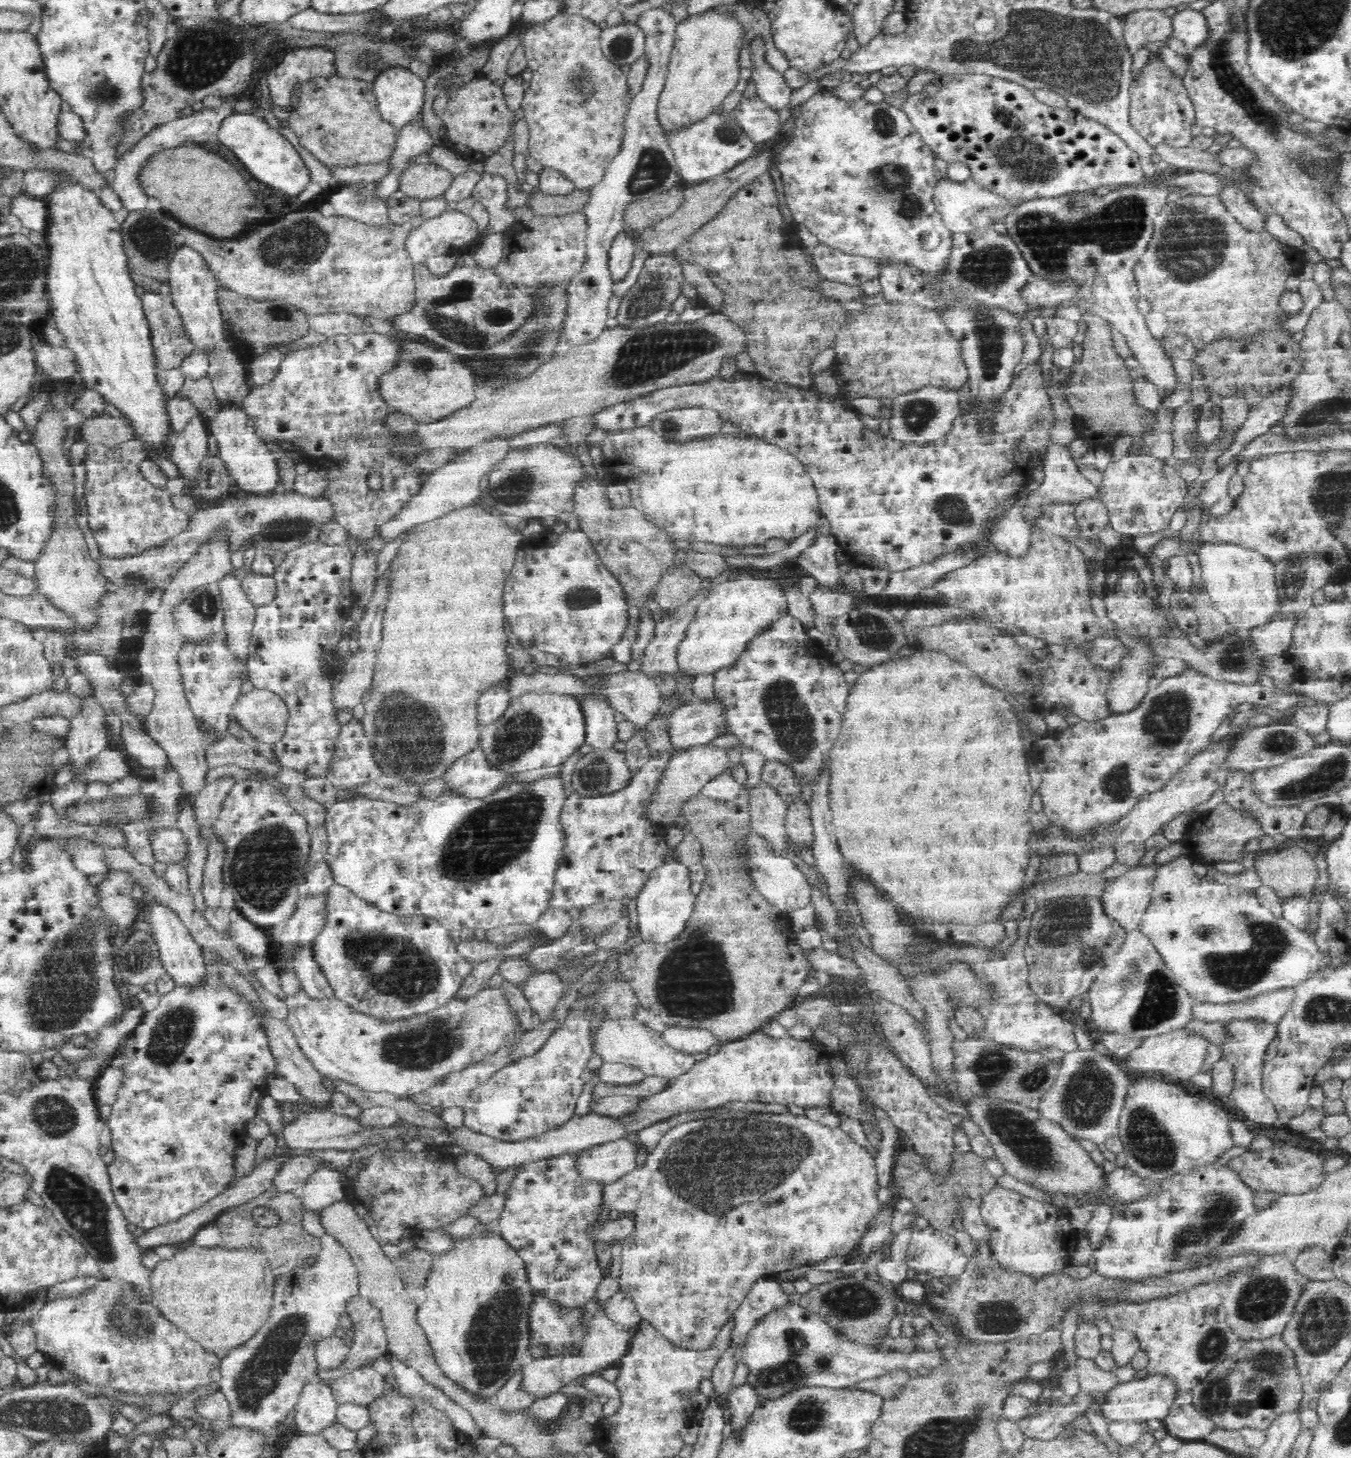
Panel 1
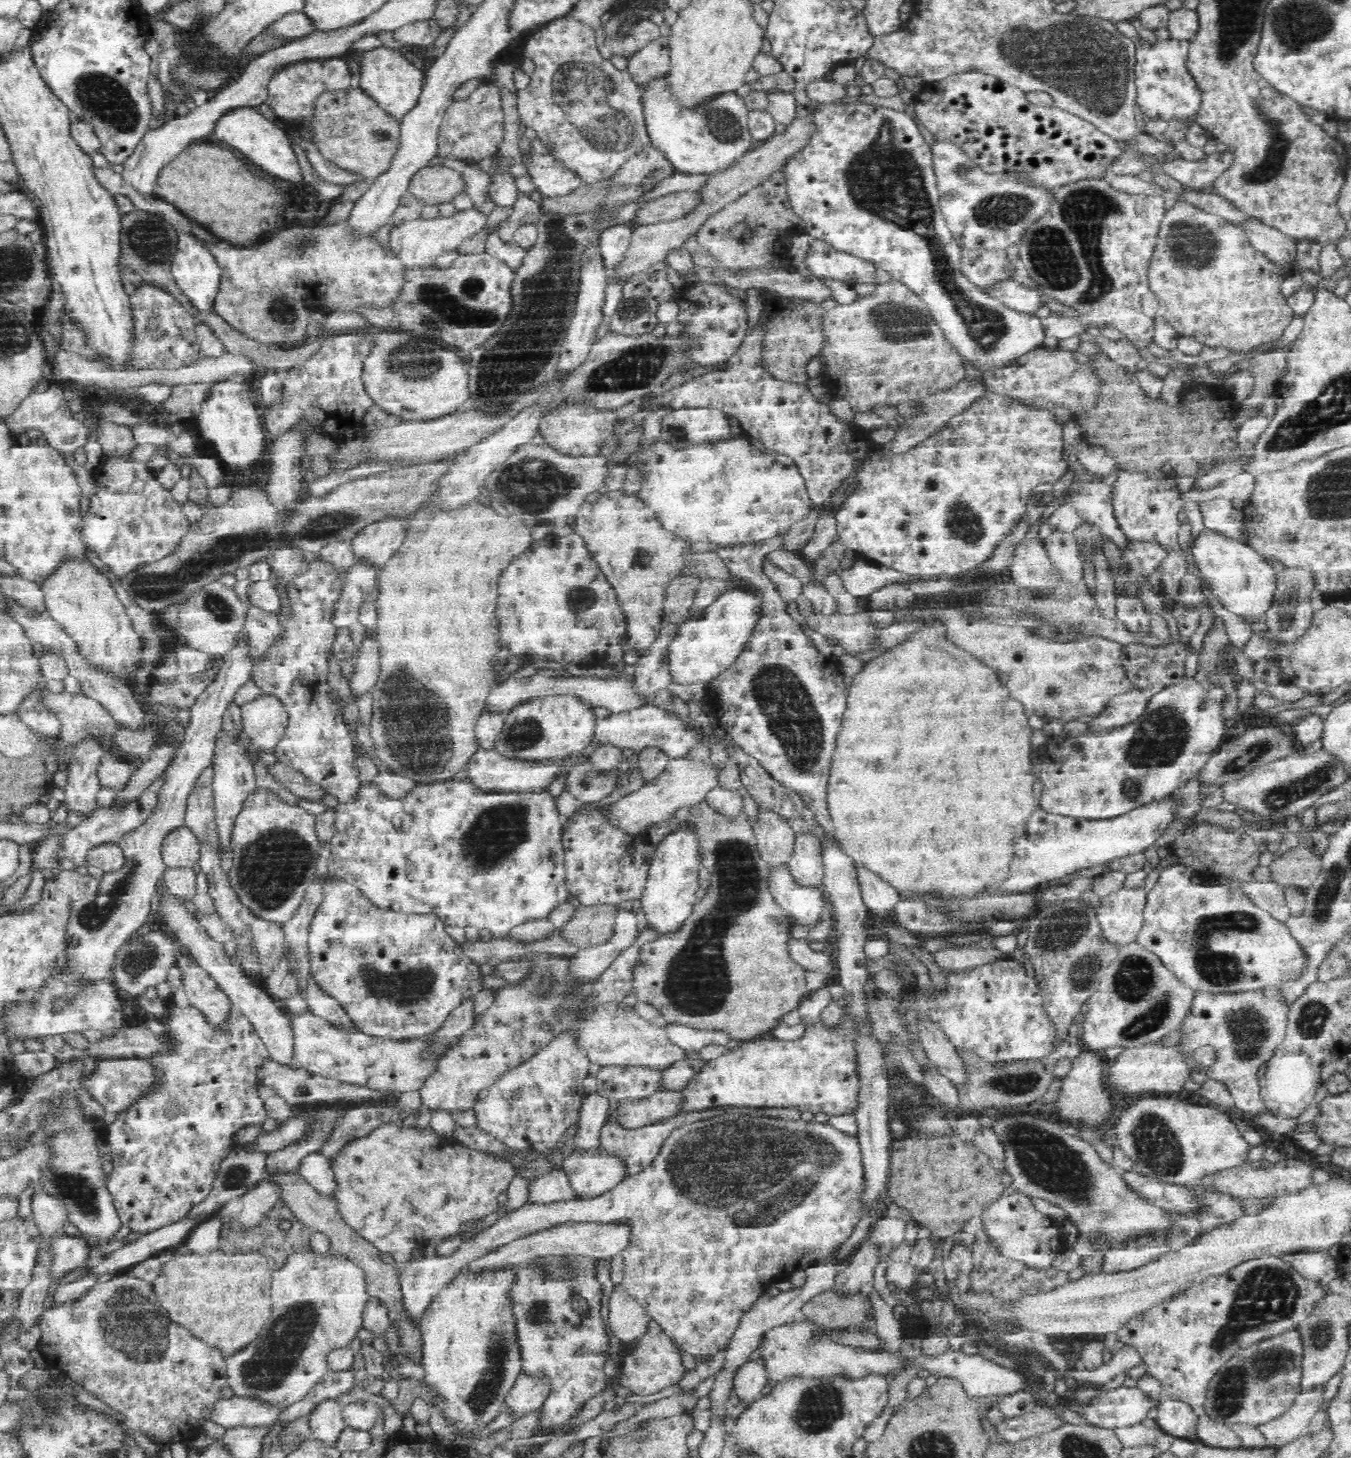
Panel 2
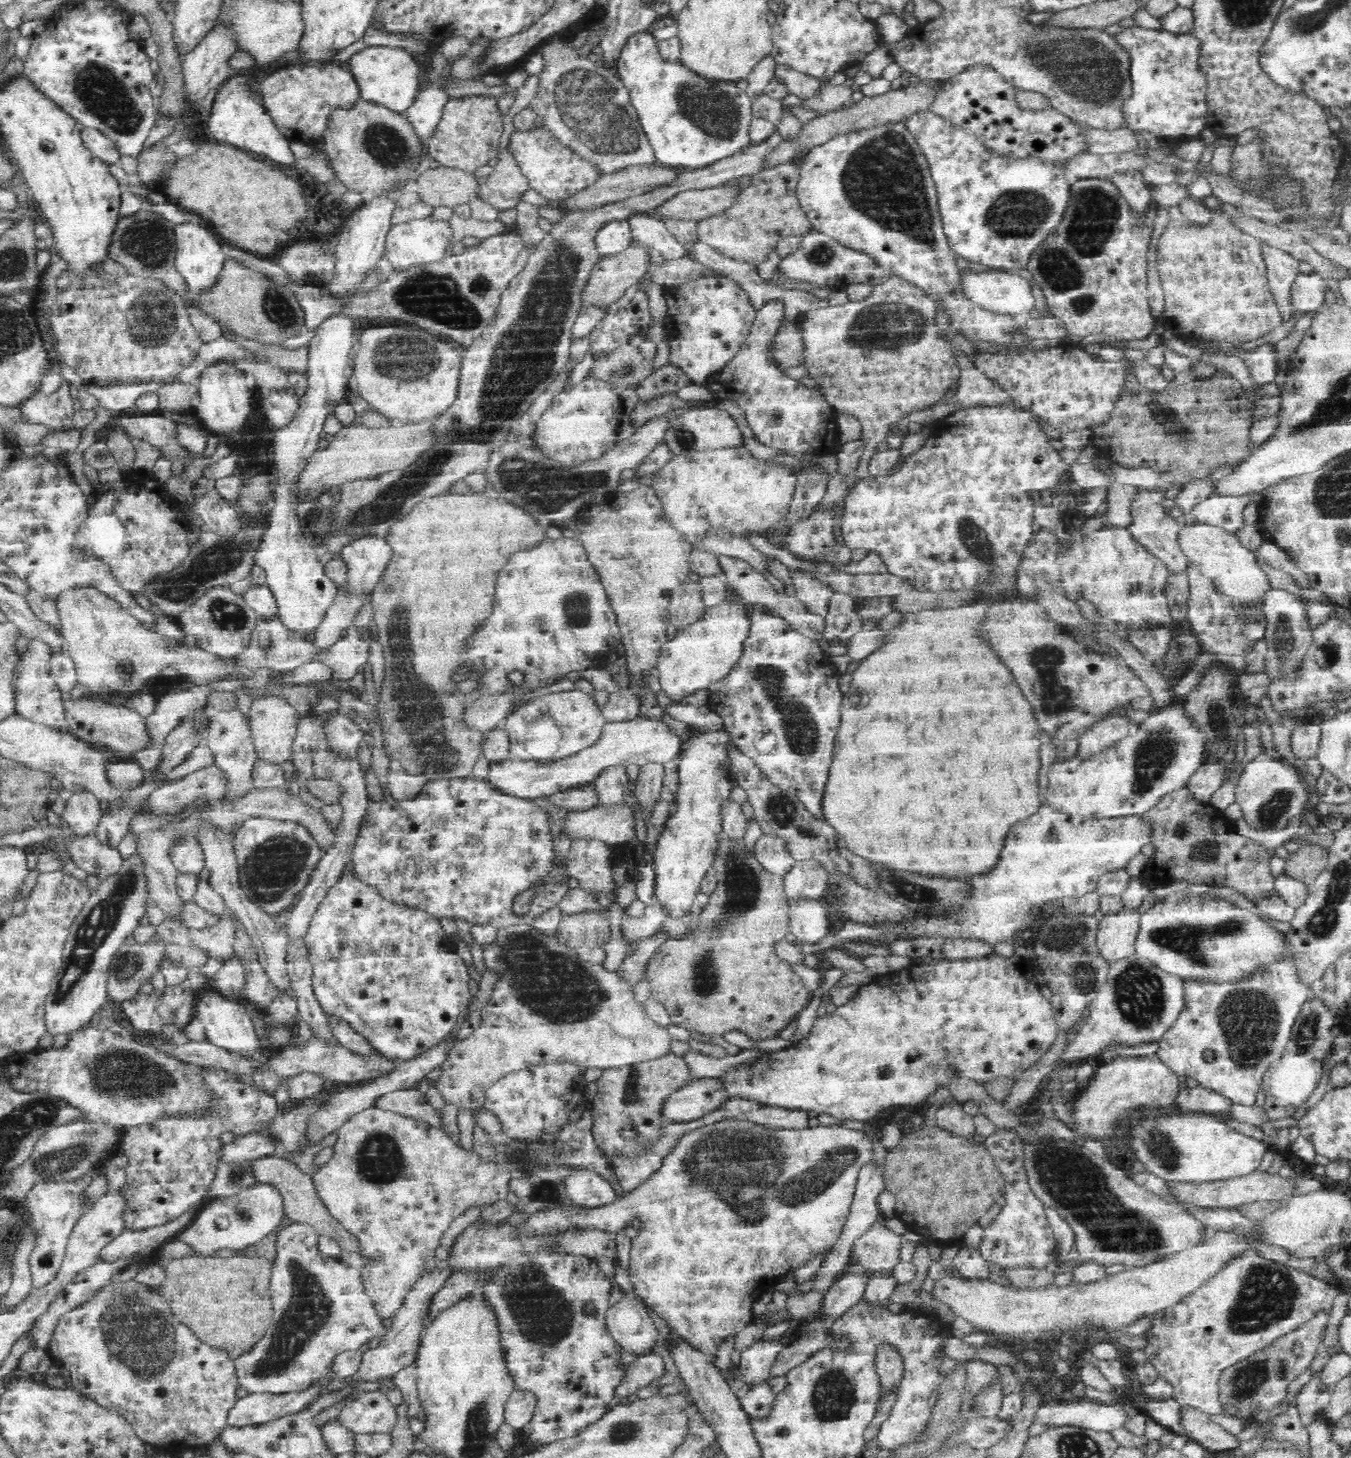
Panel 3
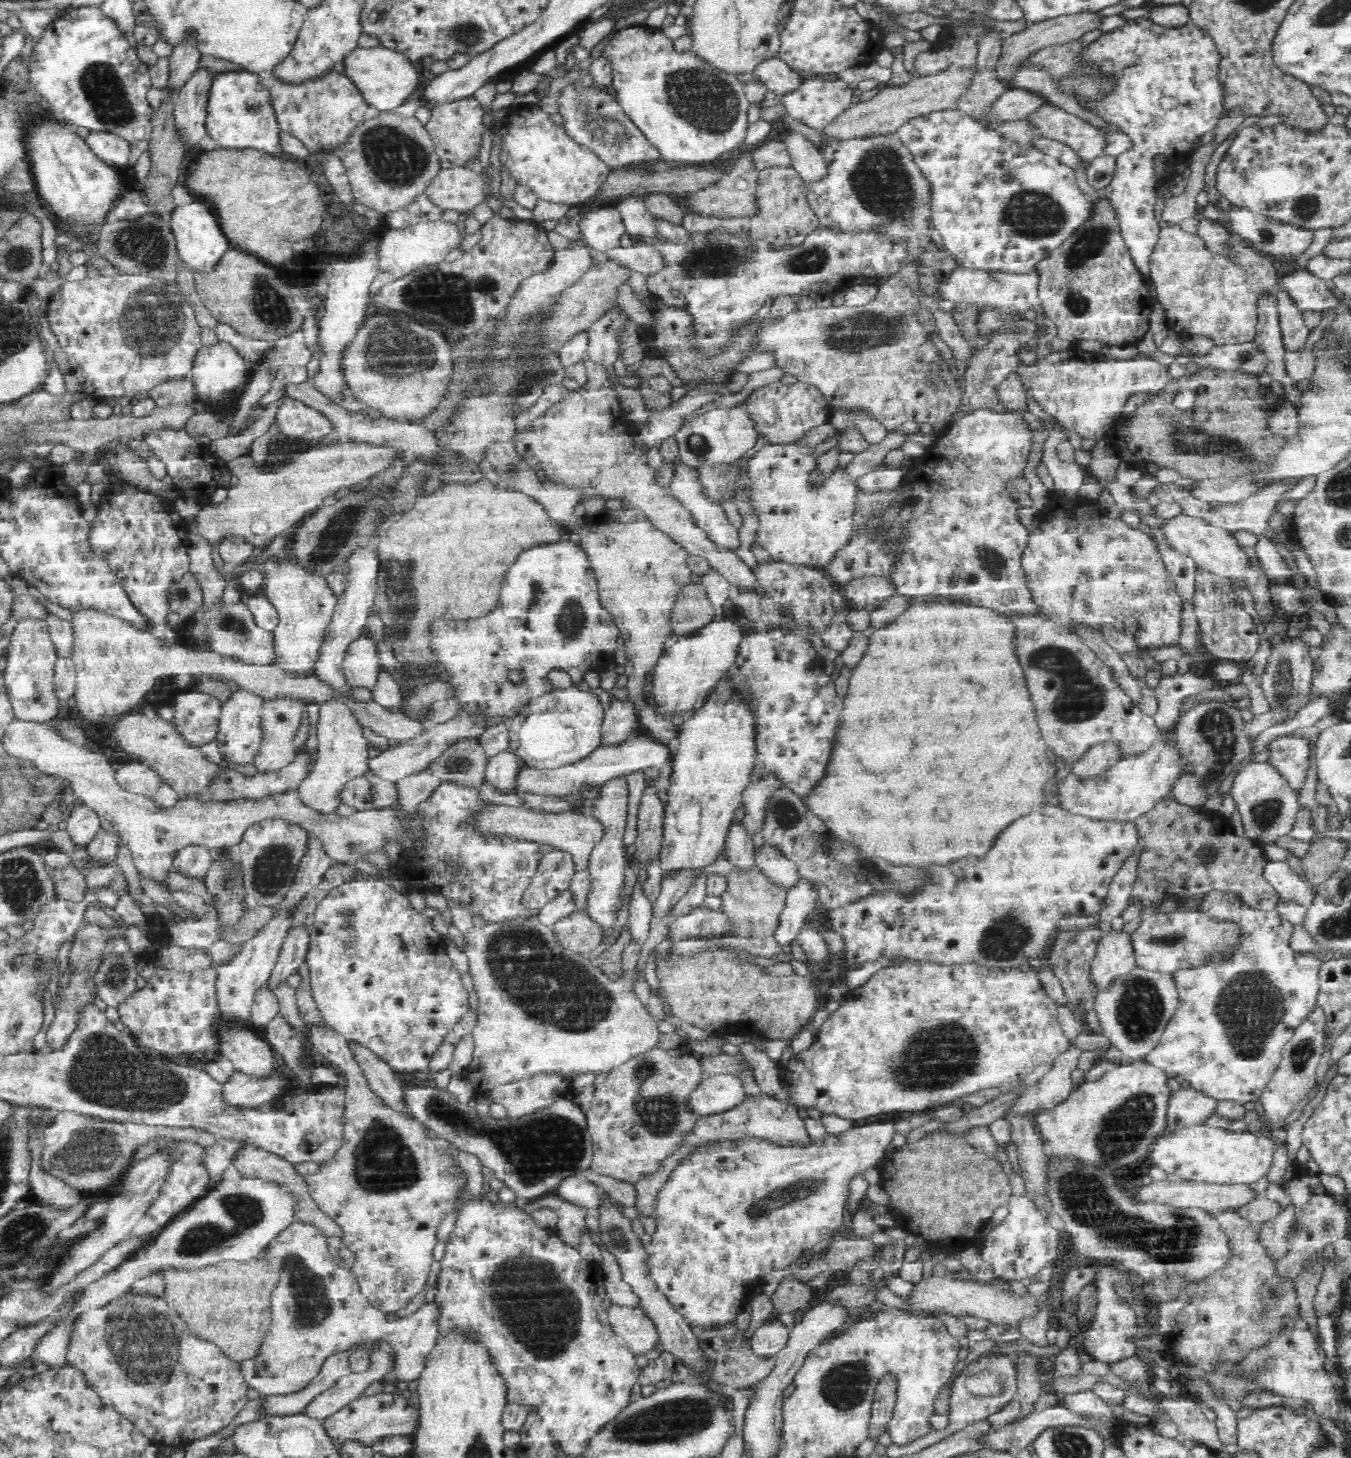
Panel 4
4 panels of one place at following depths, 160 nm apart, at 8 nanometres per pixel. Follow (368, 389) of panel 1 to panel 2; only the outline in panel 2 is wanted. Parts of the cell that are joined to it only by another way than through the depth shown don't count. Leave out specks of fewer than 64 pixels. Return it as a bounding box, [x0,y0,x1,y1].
[262,331,377,443]

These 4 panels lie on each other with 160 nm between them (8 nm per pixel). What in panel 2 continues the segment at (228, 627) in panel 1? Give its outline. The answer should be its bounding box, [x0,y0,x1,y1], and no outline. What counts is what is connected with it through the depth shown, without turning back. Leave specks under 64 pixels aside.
[65,629,254,981]

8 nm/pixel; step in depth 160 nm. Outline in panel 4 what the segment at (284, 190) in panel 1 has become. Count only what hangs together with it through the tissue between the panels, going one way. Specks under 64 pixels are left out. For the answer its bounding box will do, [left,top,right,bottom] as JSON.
[205,71,282,156]

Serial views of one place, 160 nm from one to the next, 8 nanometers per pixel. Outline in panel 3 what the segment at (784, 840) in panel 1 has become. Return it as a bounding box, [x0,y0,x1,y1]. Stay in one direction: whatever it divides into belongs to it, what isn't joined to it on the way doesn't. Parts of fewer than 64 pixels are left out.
[754,832,795,876]

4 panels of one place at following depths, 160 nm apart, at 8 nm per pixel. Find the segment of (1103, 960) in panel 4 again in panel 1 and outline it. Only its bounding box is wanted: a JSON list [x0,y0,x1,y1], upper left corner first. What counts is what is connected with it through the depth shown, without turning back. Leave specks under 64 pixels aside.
[1101,860,1160,933]

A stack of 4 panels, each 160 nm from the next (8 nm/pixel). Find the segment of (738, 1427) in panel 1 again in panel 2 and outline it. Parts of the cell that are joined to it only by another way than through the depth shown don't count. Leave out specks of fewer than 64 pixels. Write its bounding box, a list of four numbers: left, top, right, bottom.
[733,1360,767,1406]

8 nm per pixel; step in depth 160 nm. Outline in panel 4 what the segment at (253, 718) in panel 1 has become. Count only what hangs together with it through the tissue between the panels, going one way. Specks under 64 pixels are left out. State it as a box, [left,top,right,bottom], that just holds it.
[253,699,306,773]

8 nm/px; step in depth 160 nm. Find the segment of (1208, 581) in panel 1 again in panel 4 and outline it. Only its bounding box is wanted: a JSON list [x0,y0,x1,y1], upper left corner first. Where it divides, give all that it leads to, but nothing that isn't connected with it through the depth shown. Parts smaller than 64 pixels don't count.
[1162,513,1252,589]

